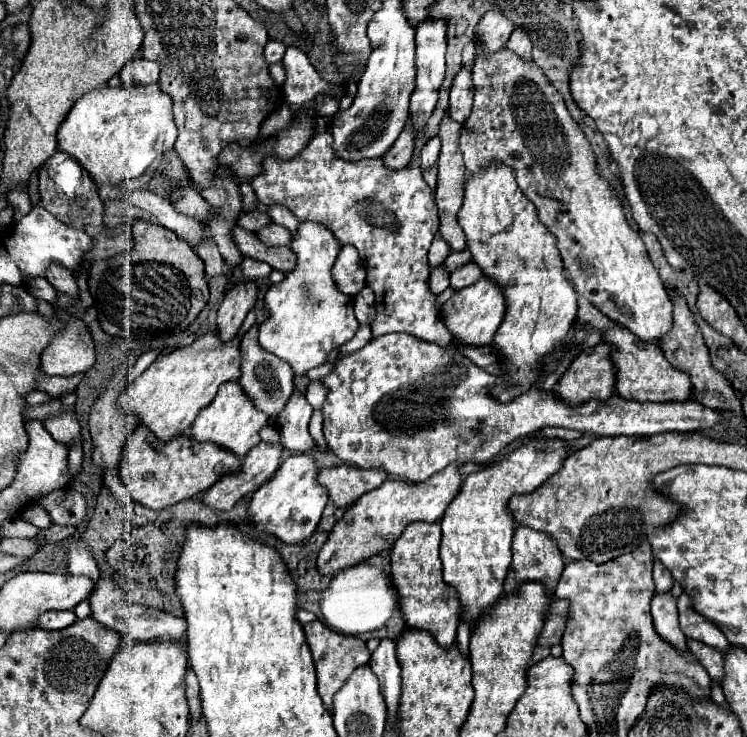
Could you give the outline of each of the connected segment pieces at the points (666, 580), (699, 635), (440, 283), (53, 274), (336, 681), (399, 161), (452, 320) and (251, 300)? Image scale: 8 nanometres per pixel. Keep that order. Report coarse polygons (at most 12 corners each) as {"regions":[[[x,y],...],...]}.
{"regions":[[[654,561],[656,593],[672,589],[672,575]],[[686,593],[678,597],[680,629],[686,637],[726,651],[722,631],[690,607]],[[444,265],[430,271],[430,289],[440,295],[450,283]],[[48,267],[48,283],[78,299],[78,285],[64,267]],[[320,621],[304,625],[318,693],[328,711],[334,695],[370,661],[366,641]],[[406,123],[400,137],[384,155],[390,169],[410,163],[414,151],[414,127]],[[488,279],[442,307],[454,345],[492,343],[506,313]],[[254,281],[226,291],[218,309],[218,335],[238,333],[258,299]]]}

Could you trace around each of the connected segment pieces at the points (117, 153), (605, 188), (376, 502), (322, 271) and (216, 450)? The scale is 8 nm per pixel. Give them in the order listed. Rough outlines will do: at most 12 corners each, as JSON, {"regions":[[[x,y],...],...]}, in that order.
{"regions":[[[158,83],[96,87],[58,147],[96,183],[140,177],[174,147]],[[476,47],[466,169],[516,171],[576,291],[638,339],[672,301],[562,95]],[[462,463],[426,483],[388,479],[338,519],[318,571],[362,563],[412,521],[440,521]],[[300,223],[296,267],[266,291],[258,341],[296,377],[360,325],[332,267],[342,249]],[[148,427],[128,435],[118,471],[158,511],[206,491],[242,459]]]}

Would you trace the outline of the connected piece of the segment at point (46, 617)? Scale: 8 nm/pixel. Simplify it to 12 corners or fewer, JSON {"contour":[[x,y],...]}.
{"contour":[[46,611],[36,627],[58,631],[76,621],[74,611]]}

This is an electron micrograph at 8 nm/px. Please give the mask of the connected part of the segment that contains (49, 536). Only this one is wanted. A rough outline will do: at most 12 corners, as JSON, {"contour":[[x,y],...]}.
{"contour":[[50,525],[40,531],[44,541],[56,543],[72,537],[74,527]]}

